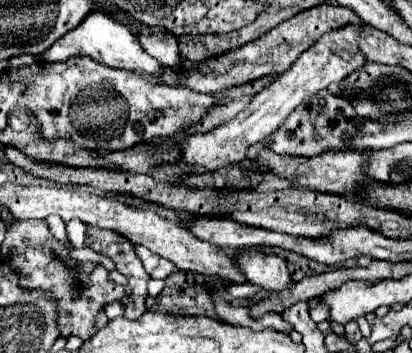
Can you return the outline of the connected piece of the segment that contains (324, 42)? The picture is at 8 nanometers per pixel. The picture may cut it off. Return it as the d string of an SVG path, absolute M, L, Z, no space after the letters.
M343 27L337 31L331 31L329 35L323 35L309 51L303 51L303 55L289 67L289 71L281 73L273 83L269 83L261 93L257 93L251 103L229 123L217 127L211 133L205 135L193 135L185 139L183 145L183 161L191 163L195 167L201 167L205 171L221 169L229 163L241 163L247 159L247 149L253 143L263 141L273 131L285 123L289 113L299 107L303 99L309 95L327 89L331 83L341 83L349 73L357 71L365 63L365 55L361 55L361 49L357 47L357 35L359 27Z

